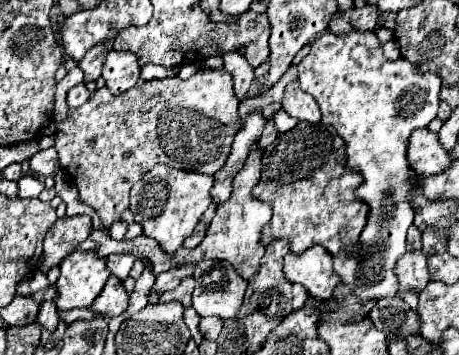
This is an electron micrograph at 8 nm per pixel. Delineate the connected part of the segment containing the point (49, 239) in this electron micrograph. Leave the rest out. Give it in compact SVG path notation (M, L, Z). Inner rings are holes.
M64 216L50 228L44 238L44 260L40 270L46 274L52 266L58 266L72 250L92 234L90 216Z

